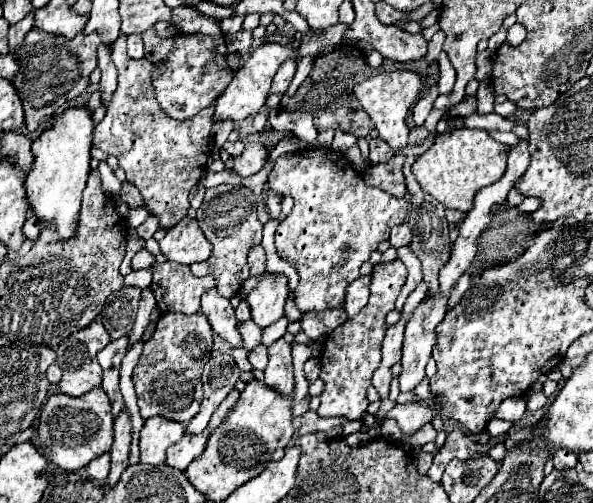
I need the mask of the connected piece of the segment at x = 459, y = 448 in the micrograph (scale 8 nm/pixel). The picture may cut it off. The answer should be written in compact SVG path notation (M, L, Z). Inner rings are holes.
M459 429L451 431L451 433L447 435L447 441L445 441L443 451L434 456L433 465L431 465L429 473L427 473L427 477L429 477L431 481L439 483L443 471L445 471L445 467L449 465L451 459L469 459L474 457L477 453L489 453L489 449L495 447L497 443L503 443L505 437L507 437L507 435L493 437L489 443L485 443L485 445L479 447L479 445L476 442L471 441L467 435L463 435Z

